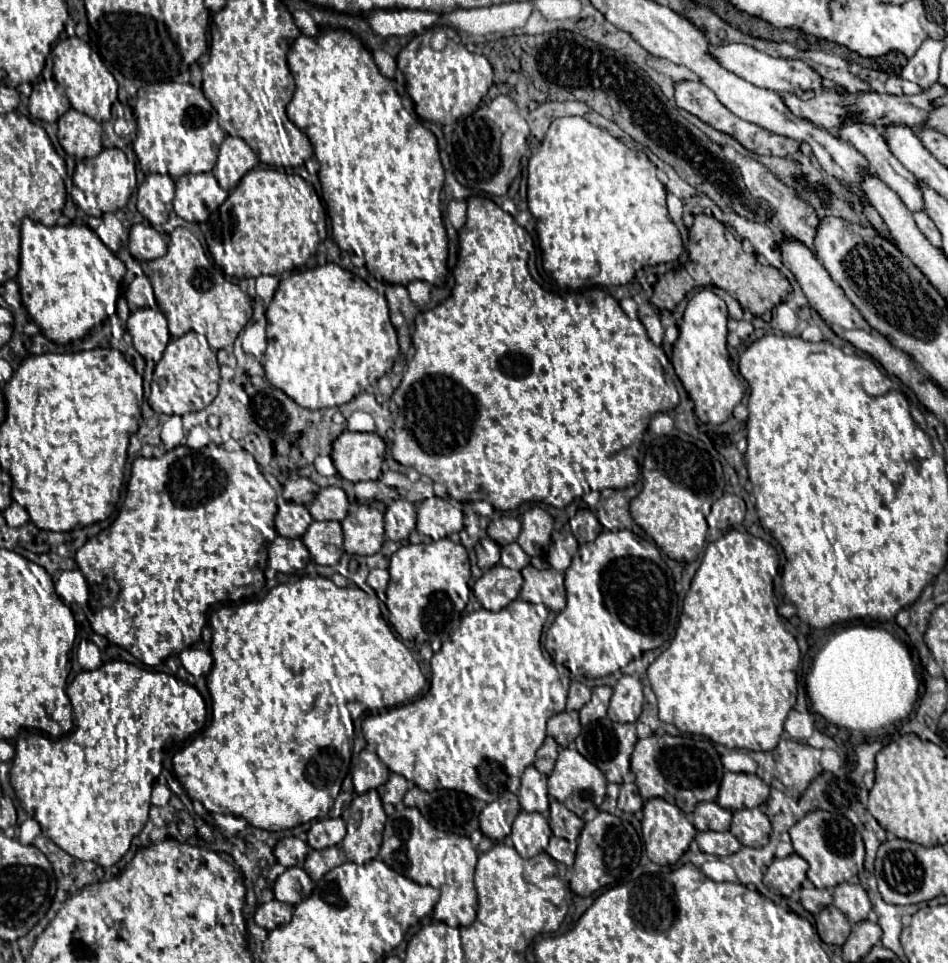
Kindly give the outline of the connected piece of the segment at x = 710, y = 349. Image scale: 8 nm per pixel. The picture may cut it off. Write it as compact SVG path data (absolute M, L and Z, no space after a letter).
M699 290L687 304L685 320L671 354L675 374L695 402L697 418L709 424L723 424L745 394L739 378L729 366L727 320L729 314L725 302L711 290Z

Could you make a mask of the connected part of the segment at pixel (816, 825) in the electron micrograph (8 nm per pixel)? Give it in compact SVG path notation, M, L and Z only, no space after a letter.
M823 810L809 812L803 820L799 820L791 830L791 842L795 852L807 860L809 870L807 878L817 888L835 888L843 882L849 882L859 874L863 868L865 848L861 834L855 830L855 826L841 814L829 814Z

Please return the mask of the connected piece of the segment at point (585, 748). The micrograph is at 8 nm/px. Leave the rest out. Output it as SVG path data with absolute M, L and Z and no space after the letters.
M601 718L601 720L581 728L581 734L575 740L575 748L581 756L591 760L591 764L595 764L609 782L621 784L623 776L629 772L629 758L635 748L635 742L637 742L635 724L621 724L621 722L613 722L609 718Z

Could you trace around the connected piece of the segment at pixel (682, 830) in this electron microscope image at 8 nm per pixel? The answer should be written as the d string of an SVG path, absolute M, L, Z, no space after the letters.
M651 798L643 806L643 840L647 848L647 856L651 862L659 866L673 866L683 856L683 852L689 848L691 840L695 838L697 830L691 824L689 816L677 808L675 804L663 800L663 798Z

